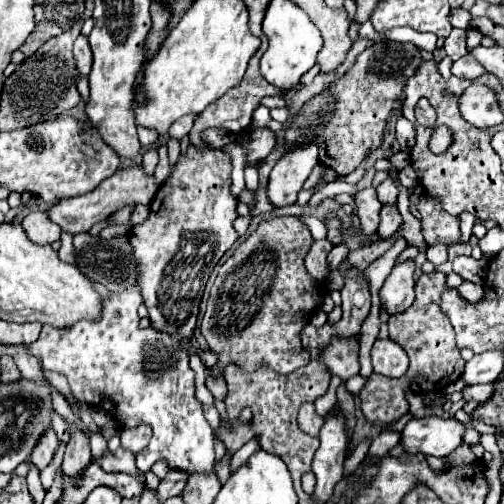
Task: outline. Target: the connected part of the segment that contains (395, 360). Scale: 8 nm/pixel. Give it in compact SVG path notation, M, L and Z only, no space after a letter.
M389 338L375 340L373 350L371 350L371 362L373 362L373 372L389 376L389 378L399 378L409 368L407 352Z

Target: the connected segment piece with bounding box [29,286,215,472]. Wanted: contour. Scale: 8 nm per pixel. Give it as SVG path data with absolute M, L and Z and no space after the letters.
M127 286L123 292L111 292L107 298L101 298L103 302L103 310L101 310L101 318L99 322L77 322L75 326L67 326L67 330L55 330L55 326L43 326L41 330L41 336L37 342L29 344L29 352L33 356L37 356L41 362L43 362L43 368L45 370L55 370L55 372L61 372L67 380L69 380L69 386L71 386L71 392L73 392L73 398L79 400L79 402L85 402L89 406L95 406L95 408L103 408L105 412L113 414L117 424L121 428L133 428L133 426L139 426L139 424L147 424L153 428L153 438L147 446L141 452L135 454L136 466L141 472L147 472L151 470L151 466L157 462L157 460L167 460L171 468L181 468L181 470L187 470L187 472L213 472L213 462L215 462L215 450L213 450L213 430L209 426L209 422L205 420L205 414L203 414L203 404L197 400L195 396L195 372L191 370L189 366L189 354L187 350L181 348L181 338L175 338L175 334L163 334L161 330L155 330L153 326L149 328L141 328L139 326L139 314L137 314L137 308L141 306L141 291L139 287Z

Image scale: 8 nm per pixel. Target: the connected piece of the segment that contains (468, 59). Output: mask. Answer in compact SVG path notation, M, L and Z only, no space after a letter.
M465 54L459 60L455 60L451 66L451 72L453 72L453 76L465 78L465 80L475 80L475 78L487 74L487 70L471 54Z

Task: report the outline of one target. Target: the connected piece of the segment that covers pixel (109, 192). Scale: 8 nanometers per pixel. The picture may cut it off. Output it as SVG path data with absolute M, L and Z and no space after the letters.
M129 166L125 170L119 170L117 174L113 174L111 178L103 180L95 190L83 194L83 196L75 196L75 198L65 198L53 206L47 208L49 220L53 220L55 224L61 226L63 232L69 234L79 234L79 232L87 232L93 224L105 220L109 214L113 214L115 210L119 210L125 204L149 204L153 200L157 192L157 184L153 176L145 176L141 166Z

